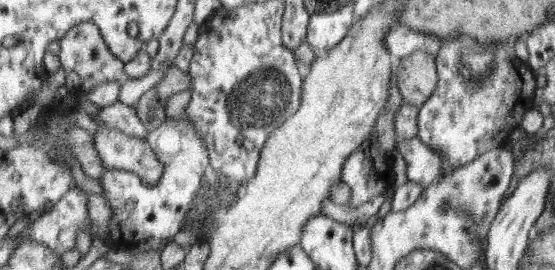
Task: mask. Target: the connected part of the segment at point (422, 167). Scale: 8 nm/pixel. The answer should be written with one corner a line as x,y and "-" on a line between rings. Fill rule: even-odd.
416,137
402,139
395,149
405,161
408,179
421,184
423,189
437,182
437,178
441,178
448,169
444,161
439,158
439,154
431,151
423,141

